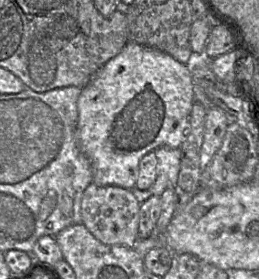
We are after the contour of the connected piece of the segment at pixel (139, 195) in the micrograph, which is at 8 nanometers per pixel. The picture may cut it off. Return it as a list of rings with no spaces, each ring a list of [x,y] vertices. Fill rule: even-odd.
[[[159,147],[153,151],[157,158],[156,180],[147,190],[133,187],[132,194],[141,205],[152,195],[160,196],[166,189],[174,188],[181,161],[180,148]]]

